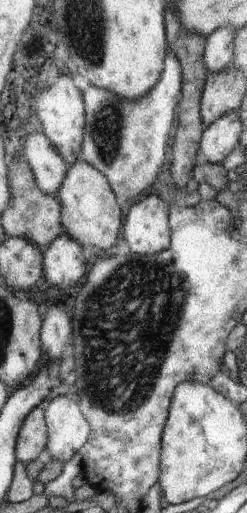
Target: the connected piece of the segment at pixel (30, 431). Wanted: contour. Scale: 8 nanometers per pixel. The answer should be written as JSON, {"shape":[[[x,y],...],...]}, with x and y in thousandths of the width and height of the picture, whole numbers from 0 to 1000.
{"shape":[[[166,789],[121,805],[93,828],[77,871],[65,873],[65,891],[97,904],[142,899],[154,885],[186,873],[186,858],[194,858],[194,846],[186,846],[178,799]]]}

